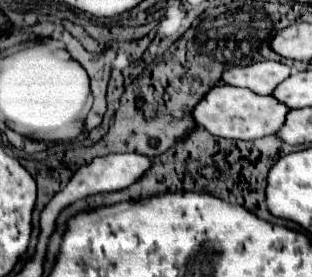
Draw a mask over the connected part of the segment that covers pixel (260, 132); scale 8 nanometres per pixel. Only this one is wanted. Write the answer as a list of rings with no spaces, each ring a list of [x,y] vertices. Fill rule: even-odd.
[[[213,87],[201,101],[199,105],[193,109],[193,117],[197,121],[197,125],[205,127],[209,133],[213,133],[215,137],[225,137],[225,139],[259,139],[265,135],[275,135],[281,127],[283,121],[287,117],[291,109],[287,109],[287,105],[283,105],[281,101],[275,101],[273,95],[257,95],[251,93],[249,89],[243,87]]]

